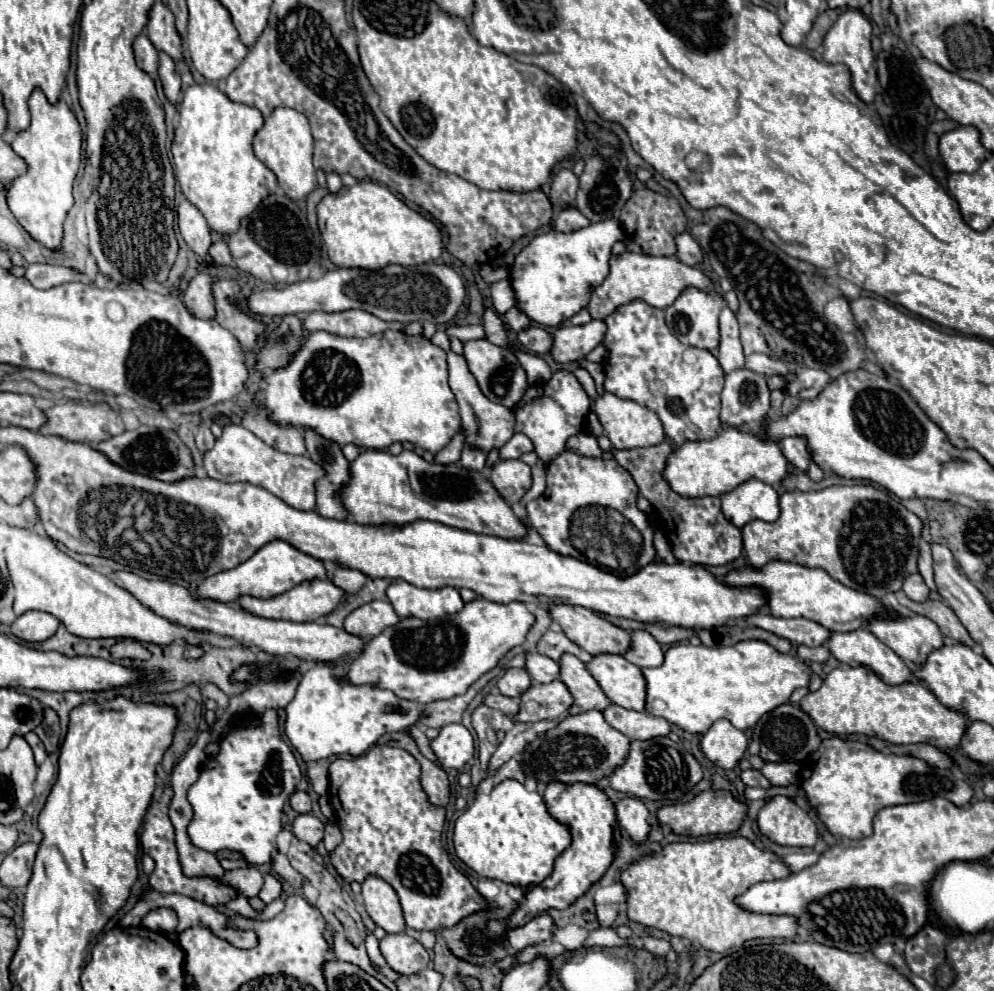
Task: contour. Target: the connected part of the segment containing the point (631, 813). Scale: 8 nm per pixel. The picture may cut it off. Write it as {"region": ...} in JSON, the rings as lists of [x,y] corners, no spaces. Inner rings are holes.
{"region":[[[624,798],[616,802],[616,820],[624,834],[630,836],[632,842],[642,844],[650,834],[648,824],[648,810],[638,798]]]}

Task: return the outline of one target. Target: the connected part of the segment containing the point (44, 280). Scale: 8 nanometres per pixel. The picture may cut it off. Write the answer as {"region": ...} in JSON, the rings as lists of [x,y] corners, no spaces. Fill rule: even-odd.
{"region":[[[30,264],[26,268],[24,274],[26,280],[30,280],[30,284],[34,288],[52,288],[52,286],[60,286],[66,282],[74,282],[74,280],[82,280],[88,282],[88,278],[76,270],[70,268],[62,268],[62,266],[52,266],[52,264]]]}

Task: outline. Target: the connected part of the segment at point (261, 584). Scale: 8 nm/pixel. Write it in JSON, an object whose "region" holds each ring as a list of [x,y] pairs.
{"region":[[[272,540],[266,546],[262,546],[252,558],[242,562],[240,566],[214,574],[212,578],[206,578],[198,586],[196,594],[200,598],[212,598],[216,602],[234,602],[242,594],[250,594],[256,598],[272,598],[276,594],[284,594],[286,590],[292,590],[294,586],[298,586],[306,580],[316,580],[316,578],[320,578],[320,580],[328,578],[328,572],[324,568],[322,560],[296,550],[294,546],[290,546],[284,540]]]}

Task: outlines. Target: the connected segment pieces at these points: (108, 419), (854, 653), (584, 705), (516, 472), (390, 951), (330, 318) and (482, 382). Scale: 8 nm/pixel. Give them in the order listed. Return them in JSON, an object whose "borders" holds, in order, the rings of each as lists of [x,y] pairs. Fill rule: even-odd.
{"borders":[[[[56,404],[46,412],[46,424],[38,430],[44,436],[60,436],[72,442],[98,444],[124,432],[120,414],[108,404],[82,406],[82,404]]],[[[858,628],[858,630],[852,630],[852,632],[832,632],[830,638],[826,640],[826,648],[830,650],[830,654],[842,662],[842,664],[848,664],[848,666],[866,666],[870,668],[876,676],[880,676],[886,684],[902,684],[902,682],[908,682],[910,678],[914,678],[912,670],[908,668],[908,664],[896,656],[886,644],[882,644],[870,630],[866,628]]],[[[564,654],[560,660],[560,680],[568,686],[574,696],[574,704],[568,714],[582,714],[588,710],[604,712],[612,702],[602,692],[594,676],[588,672],[586,664],[572,654]]],[[[498,460],[490,468],[490,482],[496,486],[496,490],[508,504],[514,504],[532,486],[530,466],[522,460]]],[[[406,932],[402,934],[386,934],[380,940],[380,950],[388,962],[388,966],[400,974],[416,974],[428,966],[428,952],[426,948],[408,936]]],[[[346,310],[336,314],[310,312],[304,320],[304,328],[308,332],[324,330],[328,334],[344,338],[368,338],[384,330],[404,330],[400,322],[384,322],[364,310]]],[[[470,340],[470,342],[464,342],[464,358],[468,362],[470,372],[478,380],[482,394],[488,400],[502,404],[506,408],[514,408],[520,402],[520,398],[524,396],[524,392],[528,390],[528,380],[526,380],[524,368],[516,362],[516,356],[510,354],[506,348],[494,346],[488,340]]]]}

